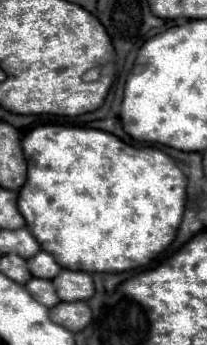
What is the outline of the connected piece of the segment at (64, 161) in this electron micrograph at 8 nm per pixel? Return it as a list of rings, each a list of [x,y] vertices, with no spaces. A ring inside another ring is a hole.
[[[39,125],[23,137],[21,147],[27,159],[27,181],[19,191],[17,205],[41,249],[53,253],[61,267],[87,273],[121,273],[147,265],[173,241],[185,209],[187,179],[160,148],[133,147],[107,131],[65,125]],[[101,217],[109,229],[101,229]]]

